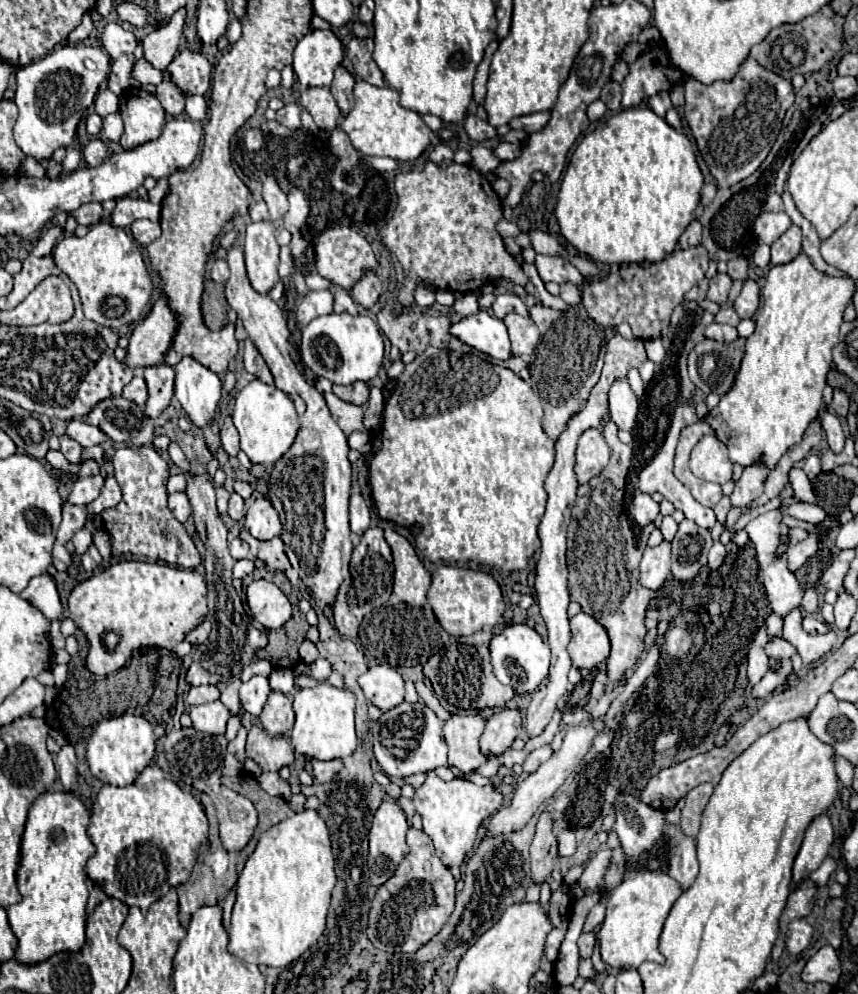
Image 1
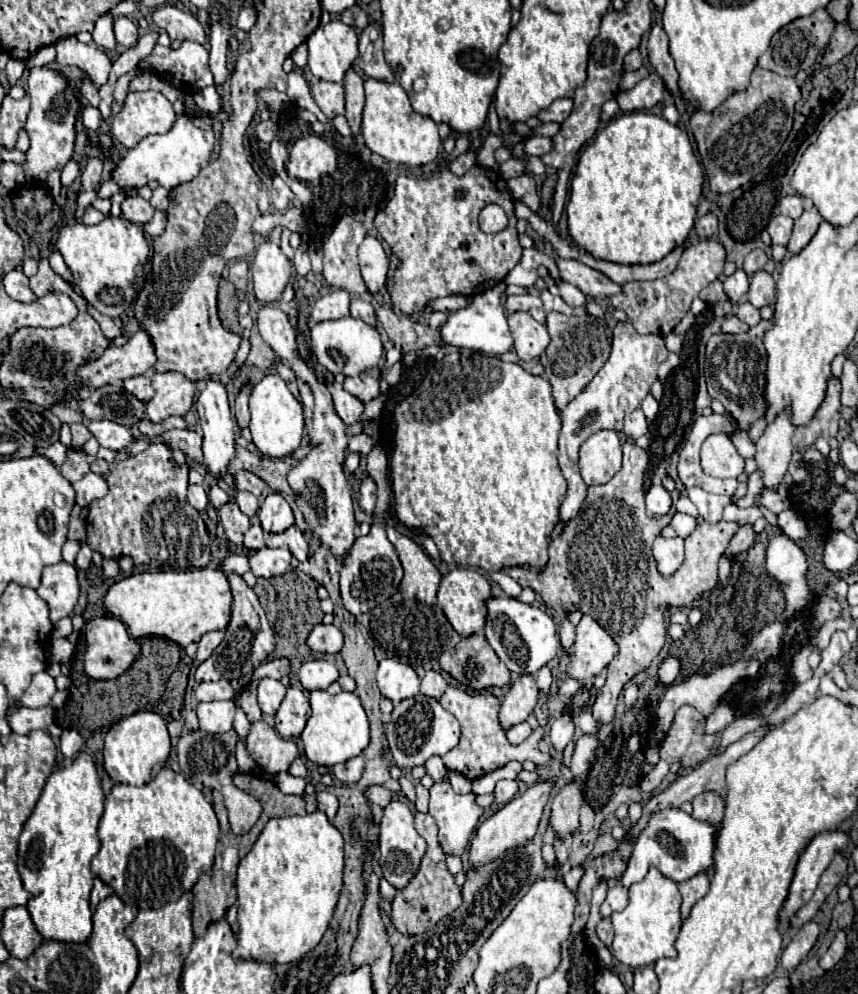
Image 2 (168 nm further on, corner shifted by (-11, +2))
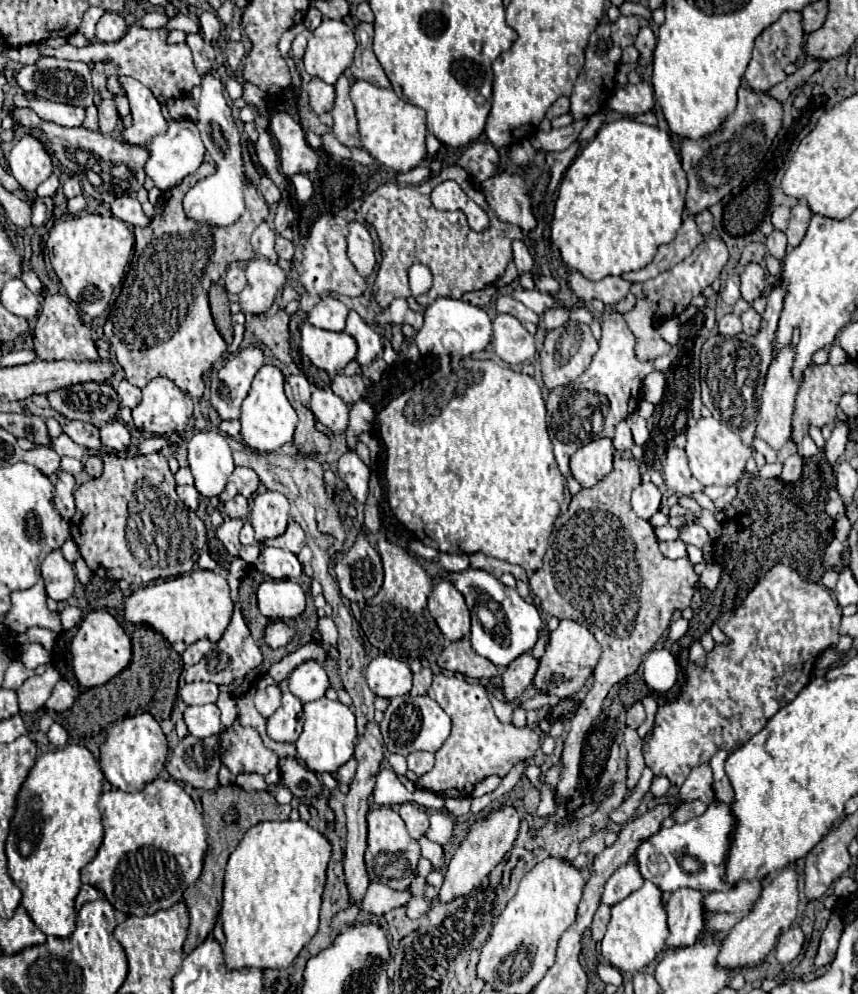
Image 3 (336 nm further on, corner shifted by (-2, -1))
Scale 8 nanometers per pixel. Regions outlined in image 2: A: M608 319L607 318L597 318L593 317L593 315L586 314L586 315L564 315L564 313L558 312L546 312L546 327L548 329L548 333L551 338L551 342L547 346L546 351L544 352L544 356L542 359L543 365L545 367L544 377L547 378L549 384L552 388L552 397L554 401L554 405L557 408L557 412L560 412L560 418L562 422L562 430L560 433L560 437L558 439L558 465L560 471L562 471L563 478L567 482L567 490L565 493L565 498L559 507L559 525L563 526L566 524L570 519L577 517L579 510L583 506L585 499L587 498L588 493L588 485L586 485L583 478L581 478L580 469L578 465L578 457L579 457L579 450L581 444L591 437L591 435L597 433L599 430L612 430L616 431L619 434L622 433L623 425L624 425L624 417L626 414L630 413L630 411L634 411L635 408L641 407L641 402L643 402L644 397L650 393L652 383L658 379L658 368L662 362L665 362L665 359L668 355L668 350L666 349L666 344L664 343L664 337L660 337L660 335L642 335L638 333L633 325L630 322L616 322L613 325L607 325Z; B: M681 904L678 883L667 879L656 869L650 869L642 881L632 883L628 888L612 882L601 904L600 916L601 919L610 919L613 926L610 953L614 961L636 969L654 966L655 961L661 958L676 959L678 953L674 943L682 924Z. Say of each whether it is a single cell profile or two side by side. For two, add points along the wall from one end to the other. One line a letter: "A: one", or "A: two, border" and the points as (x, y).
A: two, border (612, 325), (611, 348), (608, 357), (584, 389), (560, 412)
B: two, border (628, 888), (626, 904), (615, 911), (610, 918)

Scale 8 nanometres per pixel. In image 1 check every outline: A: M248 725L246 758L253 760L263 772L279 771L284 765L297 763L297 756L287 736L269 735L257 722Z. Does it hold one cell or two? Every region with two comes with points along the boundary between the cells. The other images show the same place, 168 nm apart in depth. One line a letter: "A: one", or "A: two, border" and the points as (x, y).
A: one

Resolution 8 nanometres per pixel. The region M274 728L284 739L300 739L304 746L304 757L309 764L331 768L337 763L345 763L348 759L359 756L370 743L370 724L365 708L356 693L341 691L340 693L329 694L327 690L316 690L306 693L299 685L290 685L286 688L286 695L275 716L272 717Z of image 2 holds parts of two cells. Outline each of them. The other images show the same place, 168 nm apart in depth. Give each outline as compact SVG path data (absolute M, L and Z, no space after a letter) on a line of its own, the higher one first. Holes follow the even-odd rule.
M290 685L272 723L284 739L298 739L311 713L309 693L299 685Z
M316 690L309 693L309 698L312 713L299 738L309 764L331 768L362 754L370 743L370 724L357 694L344 690L332 695L327 690Z

